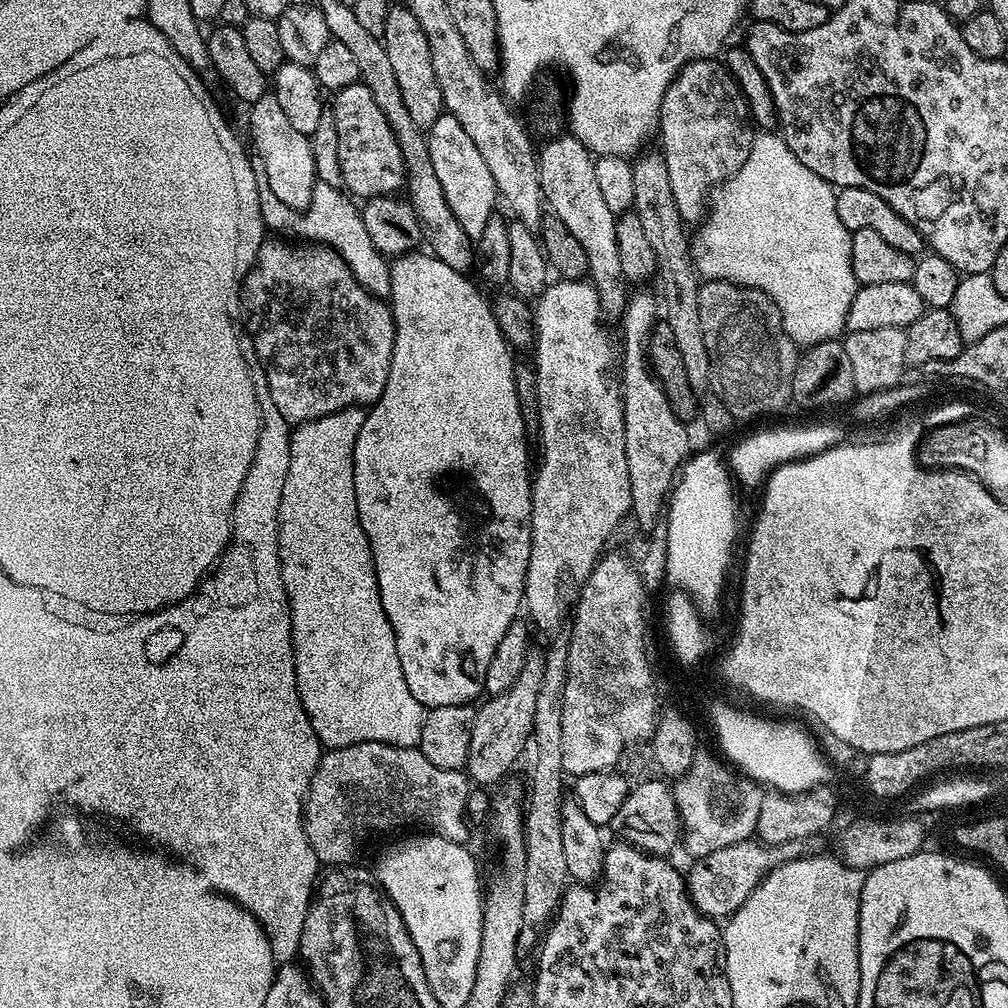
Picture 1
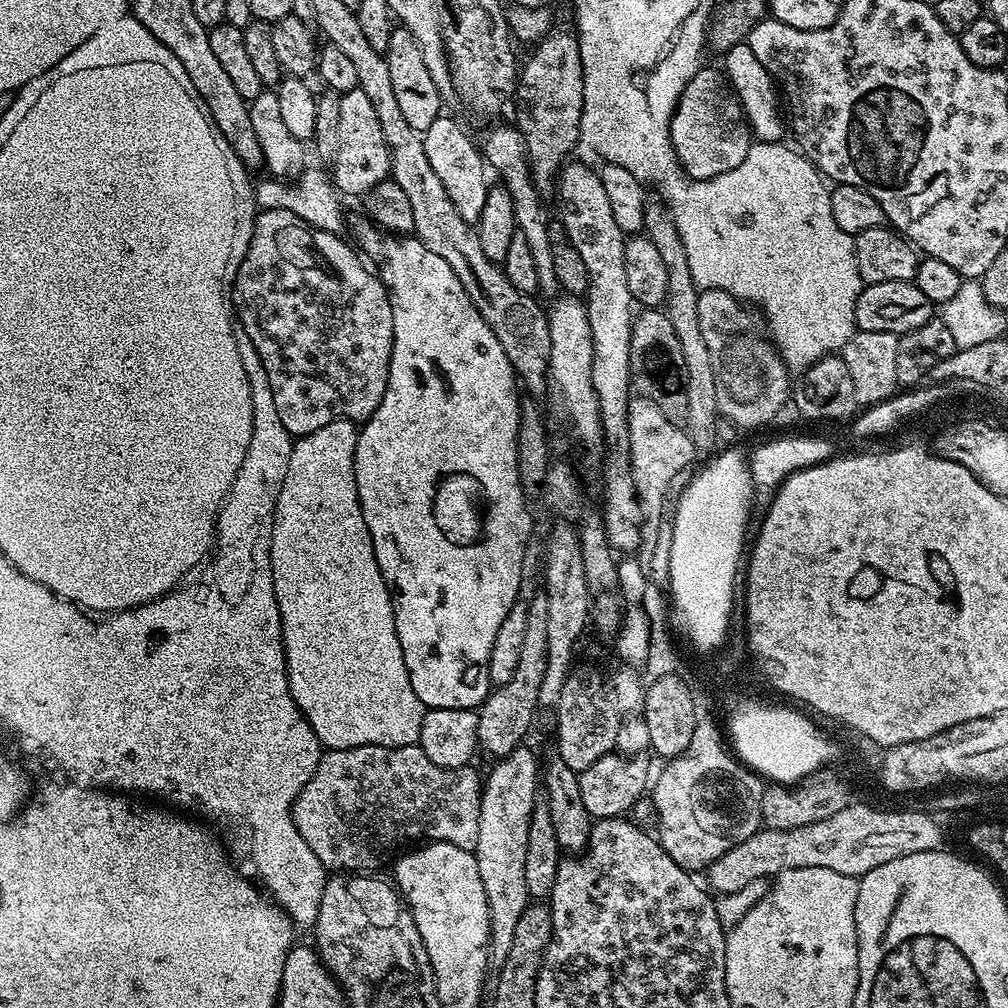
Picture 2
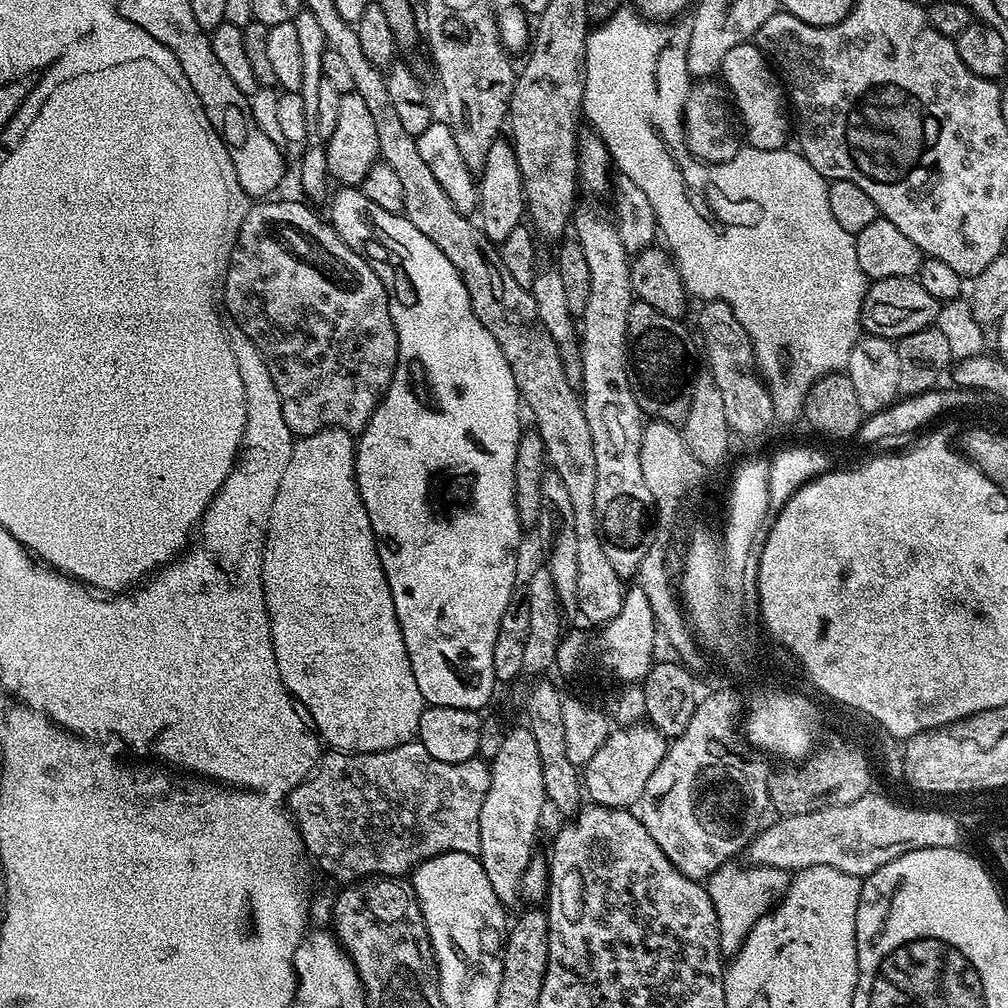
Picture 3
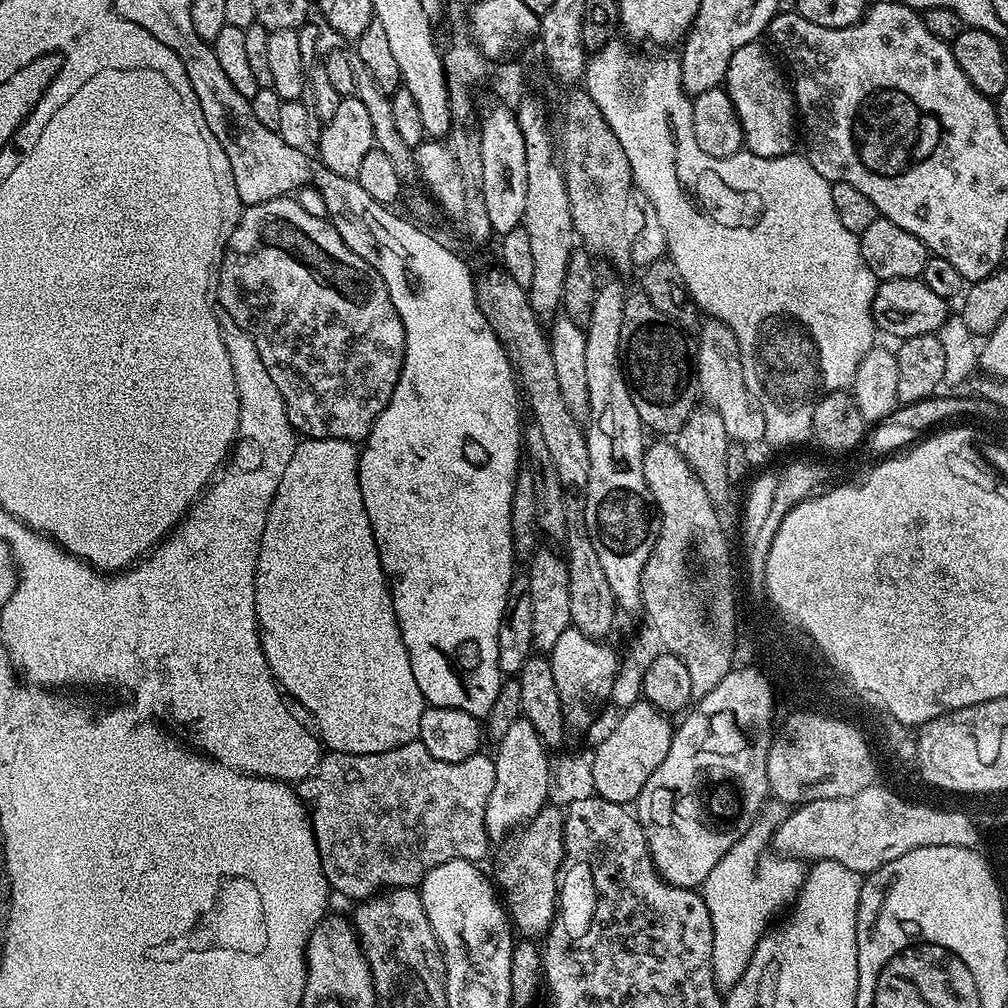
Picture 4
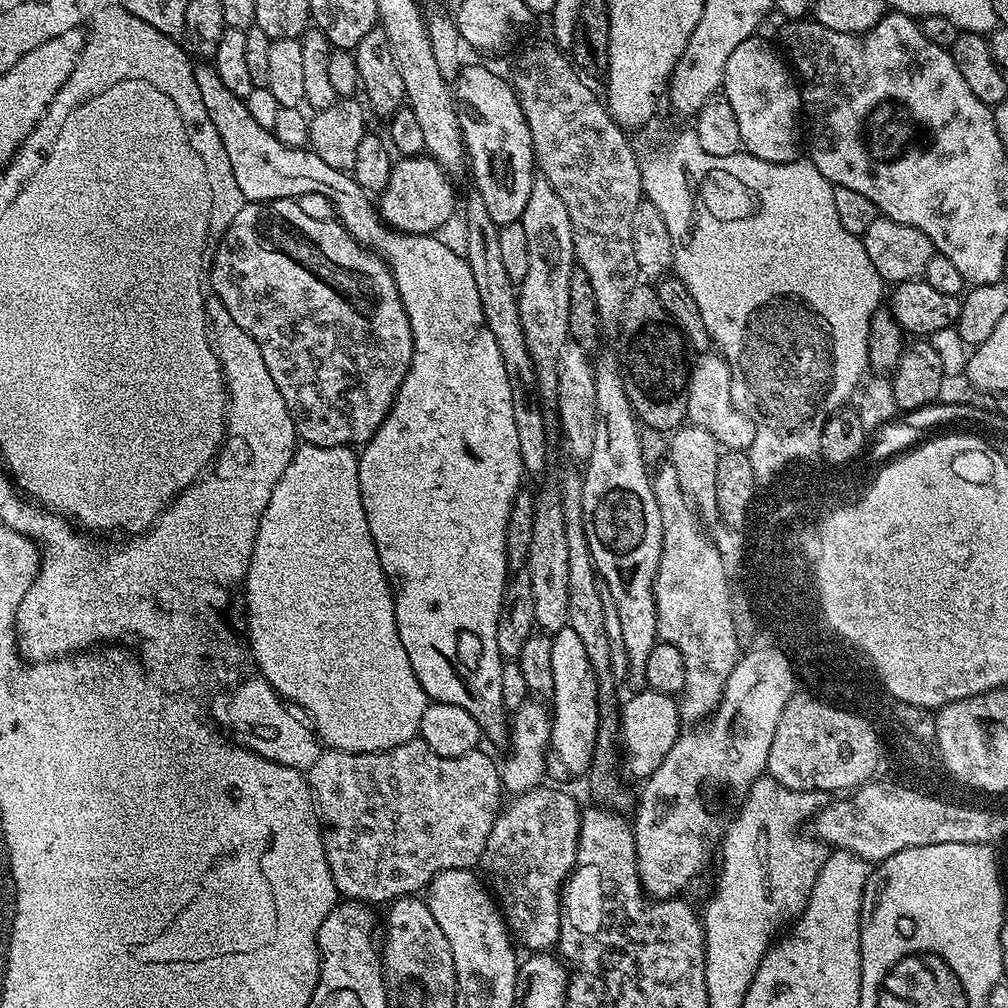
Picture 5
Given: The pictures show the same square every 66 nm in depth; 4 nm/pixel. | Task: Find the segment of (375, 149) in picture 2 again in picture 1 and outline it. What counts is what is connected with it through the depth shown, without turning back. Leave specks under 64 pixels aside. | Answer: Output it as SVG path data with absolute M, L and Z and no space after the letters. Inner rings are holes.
M359 83L335 93L333 100L336 101L333 104L331 101L330 110L338 129L338 166L342 166L344 188L359 198L399 193L406 184L402 150L394 138L394 130L390 130L390 122L386 122L386 114L374 102L374 94Z

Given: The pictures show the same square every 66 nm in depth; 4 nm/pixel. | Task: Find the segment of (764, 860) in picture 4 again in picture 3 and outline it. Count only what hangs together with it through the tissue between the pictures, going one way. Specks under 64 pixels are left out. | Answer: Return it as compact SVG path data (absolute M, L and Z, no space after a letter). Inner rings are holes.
M729 862L723 864L713 876L709 876L706 887L710 894L710 902L714 902L714 914L718 914L718 934L720 935L720 950L724 954L734 954L742 946L746 934L767 912L772 911L777 903L784 899L784 892L788 889L789 873L780 868L771 868L761 864L752 864L748 868L739 868L739 863Z

